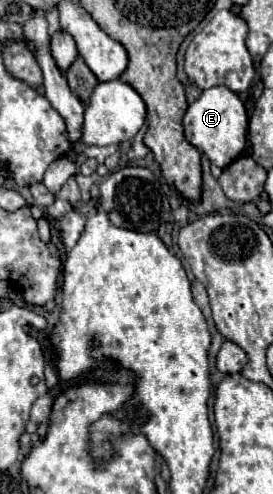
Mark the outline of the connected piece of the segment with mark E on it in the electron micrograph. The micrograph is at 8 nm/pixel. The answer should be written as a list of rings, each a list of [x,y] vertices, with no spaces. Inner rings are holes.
[[[218,85],[212,89],[202,91],[202,95],[188,105],[184,115],[184,137],[190,145],[194,145],[200,153],[204,153],[210,163],[218,165],[220,169],[228,167],[246,147],[246,131],[248,131],[248,115],[238,99],[228,87]]]

